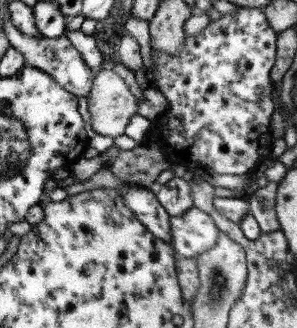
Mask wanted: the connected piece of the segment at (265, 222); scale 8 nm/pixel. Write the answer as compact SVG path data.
M270 181L265 187L255 187L247 193L250 211L265 233L280 230L280 222L276 215L276 193L278 182Z

